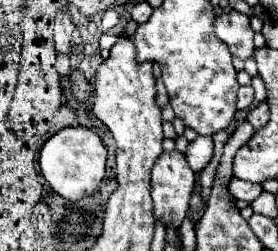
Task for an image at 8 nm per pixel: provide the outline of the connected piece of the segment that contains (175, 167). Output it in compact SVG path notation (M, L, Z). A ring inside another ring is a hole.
M170 151L158 157L152 169L154 221L160 221L164 227L174 225L174 229L180 229L188 211L194 179L196 175L182 153Z

